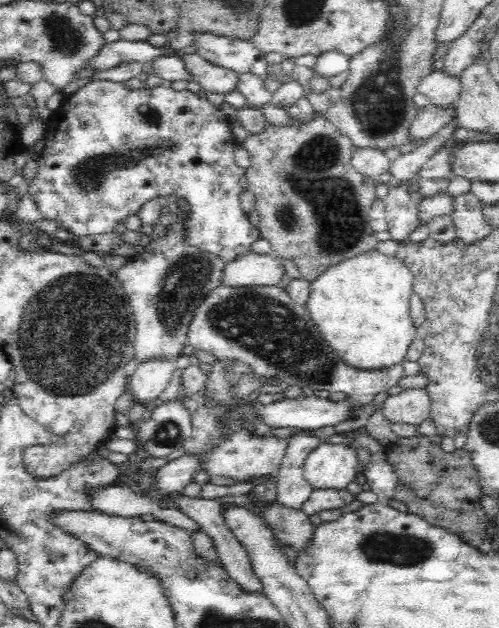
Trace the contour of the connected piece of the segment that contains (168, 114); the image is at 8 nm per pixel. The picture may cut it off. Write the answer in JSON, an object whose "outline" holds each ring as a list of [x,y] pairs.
{"outline":[[[197,53],[193,55],[186,55],[182,57],[185,61],[185,66],[189,69],[189,74],[193,76],[193,80],[199,83],[202,93],[194,94],[189,90],[175,91],[172,88],[166,89],[163,86],[153,87],[153,89],[129,89],[124,83],[91,80],[86,83],[85,87],[79,87],[73,95],[66,97],[65,102],[58,111],[50,114],[48,120],[45,121],[45,135],[42,144],[40,145],[39,157],[37,160],[37,175],[35,179],[28,184],[28,192],[33,198],[39,214],[45,219],[55,221],[61,229],[67,229],[69,233],[73,233],[74,240],[84,235],[101,235],[102,233],[111,233],[119,225],[124,223],[129,215],[139,215],[145,203],[151,202],[153,199],[160,198],[161,196],[174,195],[177,198],[183,198],[189,206],[191,211],[189,215],[189,222],[187,223],[187,237],[188,242],[200,250],[215,254],[221,258],[225,265],[230,264],[234,259],[251,253],[251,245],[260,238],[260,231],[258,227],[251,224],[247,215],[241,209],[240,195],[243,191],[248,190],[246,170],[235,164],[233,151],[240,143],[237,142],[233,135],[233,124],[231,114],[226,108],[216,107],[206,99],[206,94],[220,93],[227,95],[233,90],[237,89],[239,83],[239,75],[235,71],[224,69],[212,65],[209,61],[200,57]]]}

